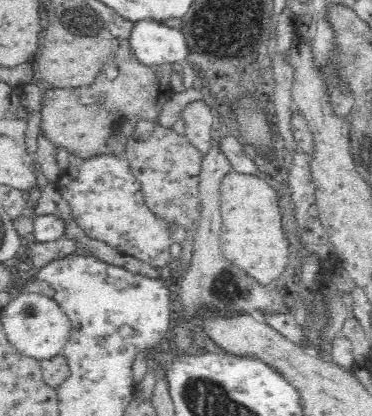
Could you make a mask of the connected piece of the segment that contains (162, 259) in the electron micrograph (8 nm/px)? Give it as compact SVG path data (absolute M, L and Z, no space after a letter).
M73 152L68 159L69 165L57 183L60 186L60 193L67 202L72 221L81 228L85 236L105 243L117 252L133 249L137 251L137 247L141 245L139 253L127 255L149 261L149 265L153 267L163 268L163 265L167 266L169 261L174 260L169 252L173 245L169 227L159 229L163 227L163 221L149 211L141 197L139 183L125 159L117 159L113 155L97 155L97 159L82 158Z

